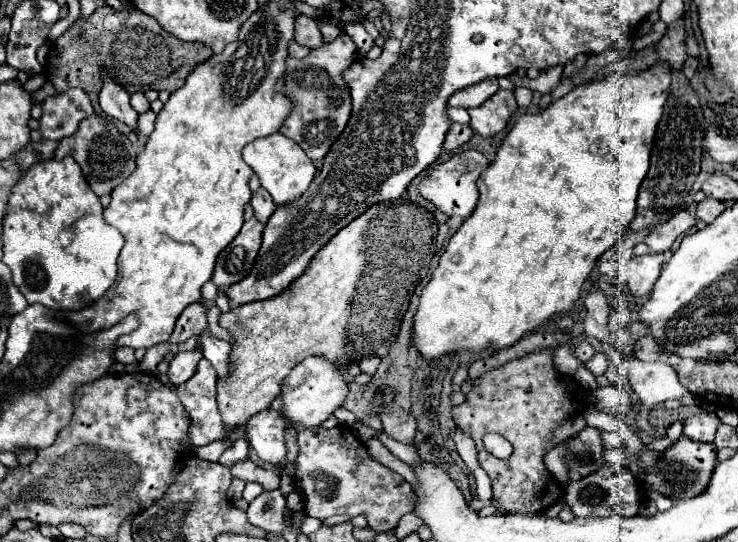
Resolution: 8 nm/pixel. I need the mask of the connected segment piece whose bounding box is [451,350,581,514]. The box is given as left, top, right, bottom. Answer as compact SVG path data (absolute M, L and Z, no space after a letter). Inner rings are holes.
M533 352L525 358L511 360L483 376L471 380L473 390L461 406L453 406L451 414L455 424L471 434L479 450L479 464L489 474L493 484L493 498L507 514L545 512L561 496L559 482L549 474L543 456L549 450L549 438L563 424L581 402L577 402L575 386L563 386L553 368L553 352ZM497 432L513 444L513 454L507 460L491 456L483 446L483 436Z

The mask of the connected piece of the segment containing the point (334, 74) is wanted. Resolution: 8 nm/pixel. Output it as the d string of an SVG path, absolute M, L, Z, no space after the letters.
M341 32L333 42L323 44L317 50L313 48L301 60L287 56L283 94L291 100L293 108L283 126L279 128L279 132L295 140L311 160L321 160L329 152L331 144L337 140L337 136L343 132L349 120L351 96L349 96L349 86L345 84L341 72L349 68L355 58L357 58L357 48L345 32Z

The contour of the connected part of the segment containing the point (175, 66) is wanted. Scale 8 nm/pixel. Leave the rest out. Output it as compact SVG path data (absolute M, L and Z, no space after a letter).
M101 6L97 8L89 20L79 20L77 24L73 24L65 34L61 34L61 38L55 40L53 48L47 54L47 64L45 64L45 76L51 82L53 78L53 86L57 88L57 92L65 92L67 88L81 88L93 102L93 108L97 114L101 114L97 96L101 90L101 76L99 76L99 68L107 66L111 76L129 92L145 92L149 88L153 90L169 90L175 92L177 88L183 86L185 78L193 72L193 68L205 60L209 60L213 56L213 52L209 48L205 48L203 44L187 44L181 42L177 38L173 38L169 32L163 32L161 26L147 14L143 14L141 10L115 10L111 6Z

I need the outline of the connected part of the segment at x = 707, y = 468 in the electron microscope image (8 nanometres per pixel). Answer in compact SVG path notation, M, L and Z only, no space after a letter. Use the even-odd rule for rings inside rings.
M681 436L669 450L663 450L659 454L655 466L647 472L647 486L653 492L659 492L659 494L669 496L673 500L699 496L709 486L709 476L713 474L715 464L717 464L717 448L715 448L715 444L693 442L687 436ZM683 470L687 472L685 480L683 480Z

